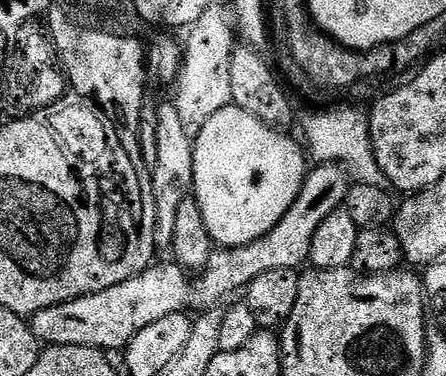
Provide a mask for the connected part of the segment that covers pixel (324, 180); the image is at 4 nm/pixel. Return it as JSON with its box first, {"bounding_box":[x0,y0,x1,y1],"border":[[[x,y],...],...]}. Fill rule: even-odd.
{"bounding_box":[29,162,353,350],"border":[[[323,162],[318,166],[320,168],[316,172],[314,169],[294,206],[286,212],[274,230],[243,248],[220,247],[212,251],[211,263],[198,278],[192,279],[180,264],[156,263],[146,268],[140,276],[129,278],[117,286],[109,286],[109,290],[94,292],[35,313],[29,320],[33,334],[47,346],[60,344],[123,350],[146,327],[160,325],[167,315],[190,309],[190,304],[199,308],[198,310],[218,309],[226,296],[231,296],[234,292],[242,293],[247,285],[269,270],[302,269],[302,264],[306,265],[310,261],[313,238],[321,222],[325,222],[329,214],[344,207],[347,192],[353,185],[344,165]],[[190,279],[195,281],[191,284]]]}

